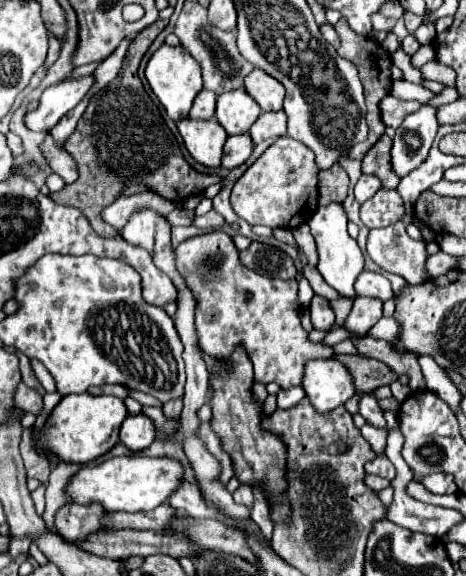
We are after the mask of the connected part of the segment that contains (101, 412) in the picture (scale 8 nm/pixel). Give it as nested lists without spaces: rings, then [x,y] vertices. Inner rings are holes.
[[[68,395],[64,397],[54,411],[50,413],[44,435],[36,433],[36,449],[42,453],[54,453],[60,459],[72,461],[72,463],[88,463],[100,455],[104,455],[110,447],[114,447],[116,431],[120,429],[122,421],[126,419],[128,411],[122,399],[108,397],[108,395]]]

